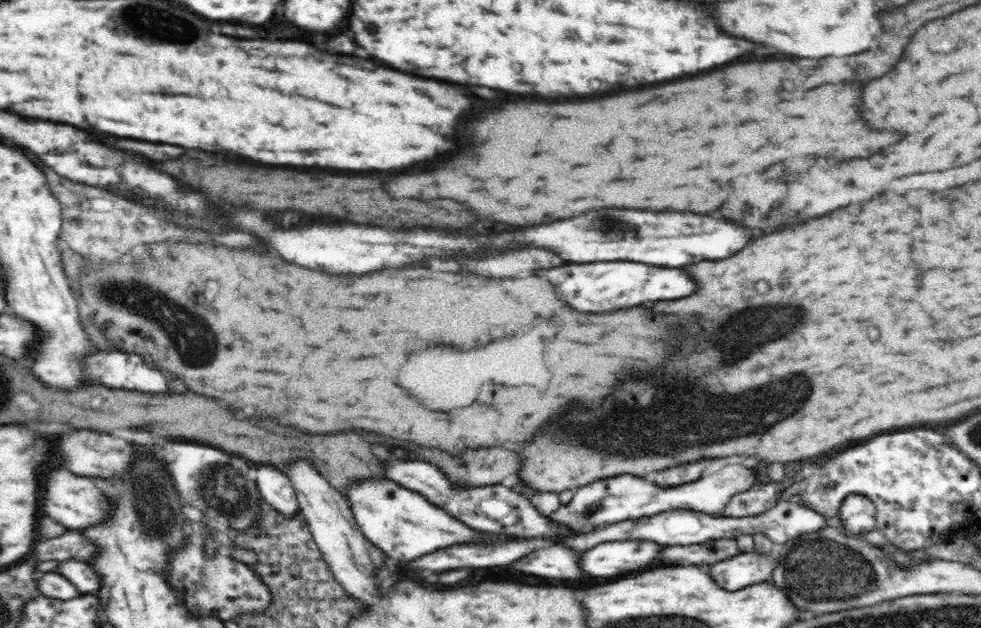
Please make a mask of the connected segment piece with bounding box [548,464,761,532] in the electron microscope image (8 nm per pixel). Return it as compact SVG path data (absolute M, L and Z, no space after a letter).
M724 466L721 470L701 476L694 482L675 487L661 487L654 482L636 476L616 476L600 482L586 484L573 490L573 497L567 505L560 504L559 509L548 519L560 527L570 527L576 532L588 532L586 528L602 527L624 520L636 520L666 512L668 510L695 510L710 516L720 516L728 500L734 494L746 492L761 482L756 477L756 469L746 466Z

